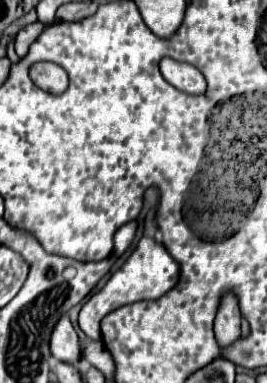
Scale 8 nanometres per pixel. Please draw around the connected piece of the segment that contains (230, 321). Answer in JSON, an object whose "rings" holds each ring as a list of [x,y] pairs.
{"rings":[[[224,294],[224,298],[220,300],[220,308],[216,312],[216,320],[214,320],[214,332],[220,346],[228,346],[236,338],[240,338],[240,318],[242,316],[240,316],[236,296]]]}

